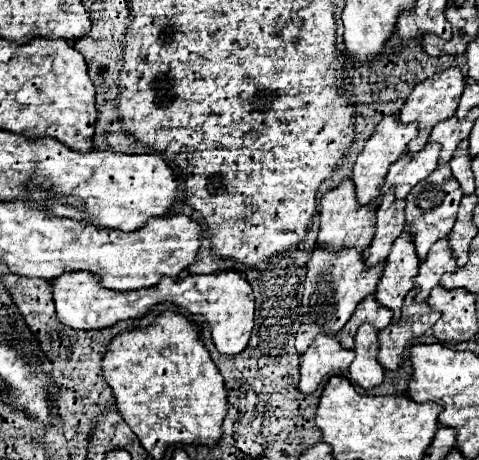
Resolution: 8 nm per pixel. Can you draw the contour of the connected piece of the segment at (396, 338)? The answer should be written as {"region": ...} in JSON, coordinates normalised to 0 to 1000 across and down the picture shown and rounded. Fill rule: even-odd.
{"region":[[[868,626],[856,630],[843,652],[839,691],[789,726],[793,739],[789,778],[806,804],[831,804],[848,752],[864,743],[868,730],[881,730],[894,713],[902,713],[906,700],[919,691],[910,674],[894,670],[889,657],[868,657],[864,643],[868,643]]]}

